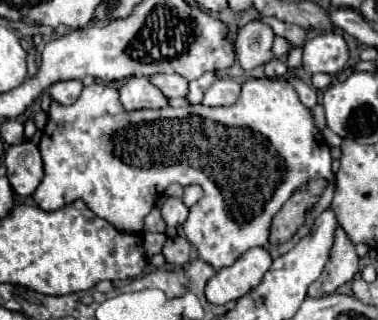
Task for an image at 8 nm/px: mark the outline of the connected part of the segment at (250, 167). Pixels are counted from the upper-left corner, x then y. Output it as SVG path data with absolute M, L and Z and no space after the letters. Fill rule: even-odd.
M266 77L246 81L242 85L238 103L230 107L190 105L178 109L162 107L138 111L126 111L122 107L116 87L94 81L92 85L84 87L82 95L72 105L50 101L46 131L38 147L44 161L44 177L32 195L34 203L44 211L56 211L66 203L82 199L98 217L114 223L114 227L120 231L140 233L144 227L144 217L170 183L200 185L204 189L204 203L196 203L189 208L188 219L182 227L186 239L190 239L190 243L198 249L200 259L210 263L214 269L230 267L240 255L256 245L266 247L274 259L284 255L310 231L312 221L330 207L334 195L330 147L316 129L310 109L302 105L292 83ZM314 179L330 181L322 193L322 199L318 199L314 211L306 213L306 221L290 241L272 245L270 227L274 215L294 195L294 191L302 189Z

